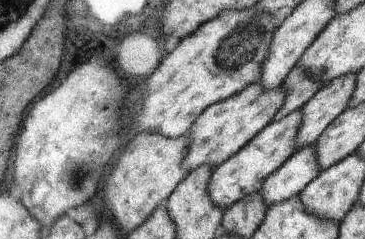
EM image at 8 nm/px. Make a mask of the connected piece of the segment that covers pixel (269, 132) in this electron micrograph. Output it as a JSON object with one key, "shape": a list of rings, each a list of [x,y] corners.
{"shape":[[[297,109],[280,119],[274,119],[269,126],[254,136],[241,151],[231,155],[229,159],[213,168],[213,176],[208,188],[212,201],[226,210],[237,203],[239,199],[261,191],[265,180],[273,175],[297,150],[296,140],[303,124],[303,118],[302,110]]]}

